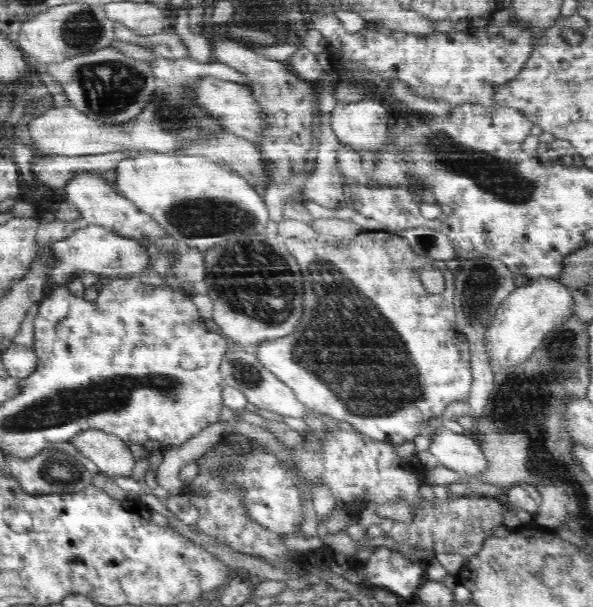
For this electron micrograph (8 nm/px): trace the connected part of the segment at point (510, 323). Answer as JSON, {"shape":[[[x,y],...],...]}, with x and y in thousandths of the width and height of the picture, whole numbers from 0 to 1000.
{"shape":[[[911,455],[911,458],[894,463],[887,471],[870,474],[870,478],[853,491],[853,496],[840,507],[830,535],[823,537],[823,545],[820,545],[820,554],[816,554],[820,555],[825,600],[826,605],[830,605],[830,614],[836,616],[840,611],[848,611],[857,605],[884,600],[887,593],[901,583],[907,570],[914,567],[914,557],[917,557],[927,544],[933,544],[944,537],[948,530],[954,530],[954,527],[970,521],[966,514],[968,494],[963,481],[965,478],[949,471],[941,458]]]}

